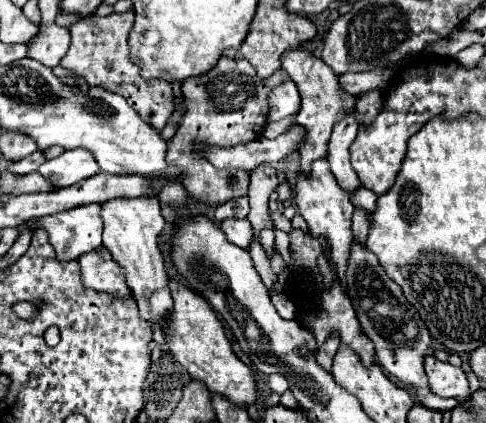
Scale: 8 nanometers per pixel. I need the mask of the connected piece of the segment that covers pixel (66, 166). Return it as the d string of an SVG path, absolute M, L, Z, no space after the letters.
M84 148L66 150L62 156L46 160L40 167L39 173L50 182L60 186L72 186L88 176L94 176L100 172L94 156Z

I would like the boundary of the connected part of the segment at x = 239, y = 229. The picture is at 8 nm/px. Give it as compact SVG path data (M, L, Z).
M232 218L232 220L224 220L220 224L222 232L226 234L226 238L236 244L236 246L244 246L248 248L250 240L252 240L252 226L248 224L248 220L238 220L238 218Z

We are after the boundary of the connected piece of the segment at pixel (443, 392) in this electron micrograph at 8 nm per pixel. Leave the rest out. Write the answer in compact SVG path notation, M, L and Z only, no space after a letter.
M426 356L424 370L430 382L430 390L442 398L458 398L466 402L470 398L468 378L462 368L452 366L450 362L440 362L436 356Z

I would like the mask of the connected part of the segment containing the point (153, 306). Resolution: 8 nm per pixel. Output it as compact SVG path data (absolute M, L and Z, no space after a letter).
M138 196L138 198L114 198L102 206L102 222L104 222L104 246L110 248L116 262L126 272L128 284L132 284L132 292L136 292L138 312L144 320L160 322L166 312L172 308L172 296L168 292L168 274L164 266L162 252L158 248L158 234L164 230L166 220L162 216L162 208L156 196Z

